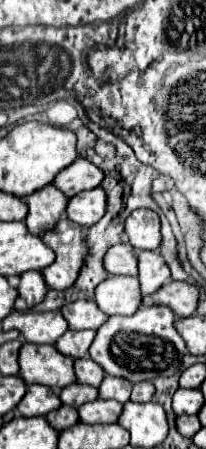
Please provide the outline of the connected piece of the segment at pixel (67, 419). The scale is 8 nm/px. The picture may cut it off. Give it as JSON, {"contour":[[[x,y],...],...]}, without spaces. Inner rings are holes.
{"contour":[[[63,406],[63,408],[59,408],[57,412],[49,412],[49,416],[45,416],[45,418],[47,418],[47,422],[49,422],[57,432],[67,430],[67,428],[71,428],[73,424],[79,422],[77,408],[69,408],[69,406]]]}

